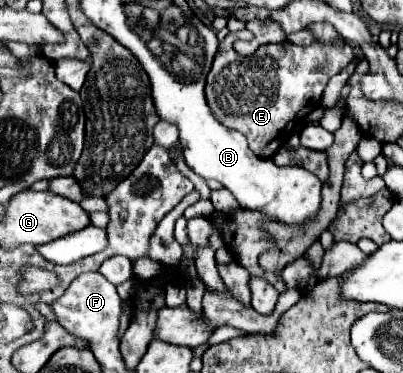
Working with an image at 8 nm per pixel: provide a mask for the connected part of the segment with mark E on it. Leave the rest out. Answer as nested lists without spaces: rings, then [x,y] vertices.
[[[248,29],[238,31],[238,33],[228,33],[226,39],[220,43],[218,53],[214,57],[214,63],[212,63],[212,69],[206,77],[206,89],[204,89],[206,101],[208,101],[212,115],[222,125],[246,135],[248,145],[250,145],[254,155],[268,159],[280,147],[286,145],[286,141],[294,133],[294,127],[312,111],[312,107],[322,105],[322,91],[324,91],[328,79],[332,75],[340,73],[354,59],[354,53],[352,53],[352,47],[348,43],[346,45],[324,45],[324,43],[316,41],[310,47],[300,47],[300,45],[294,45],[290,41],[284,41],[278,45],[272,45],[272,43],[260,45],[254,55],[240,57],[232,47],[236,39],[252,39],[252,33]]]

